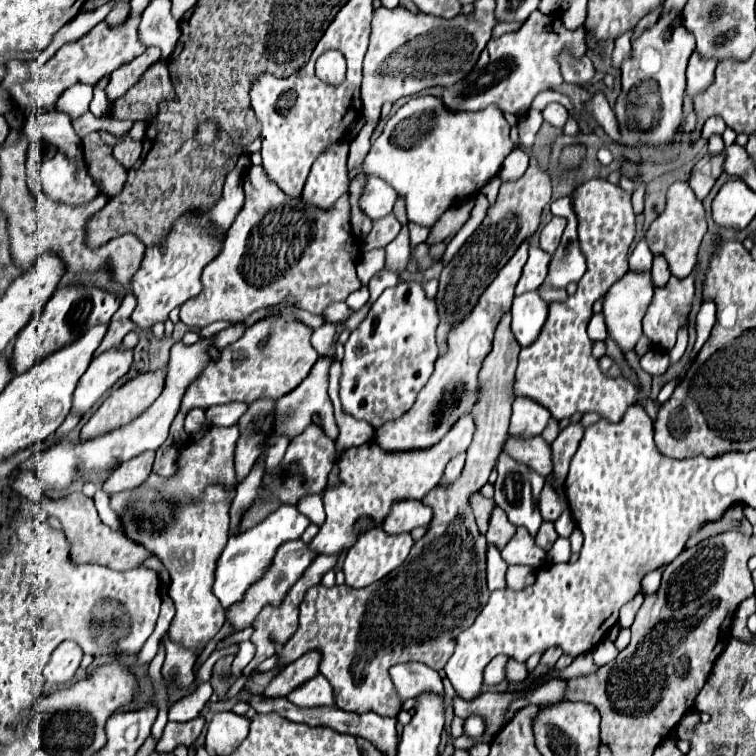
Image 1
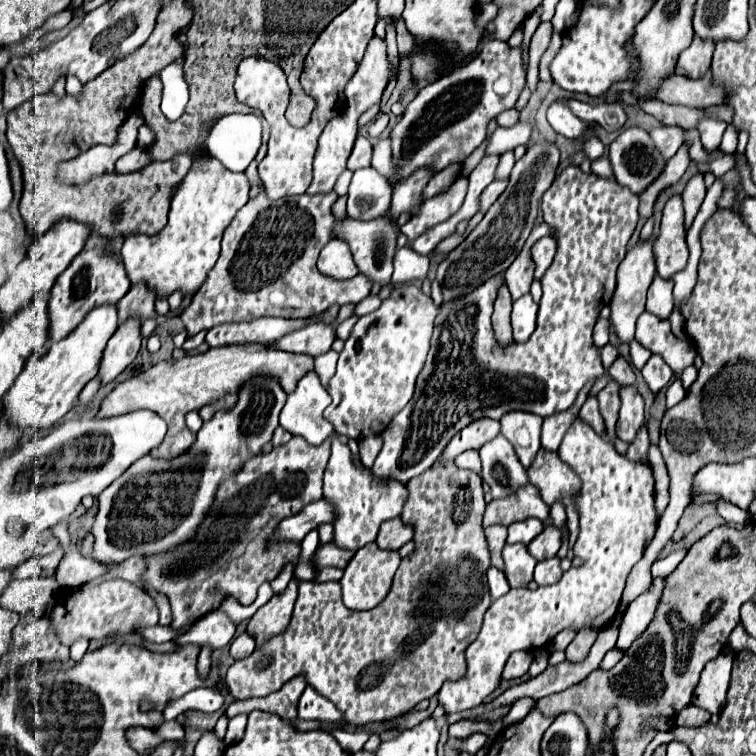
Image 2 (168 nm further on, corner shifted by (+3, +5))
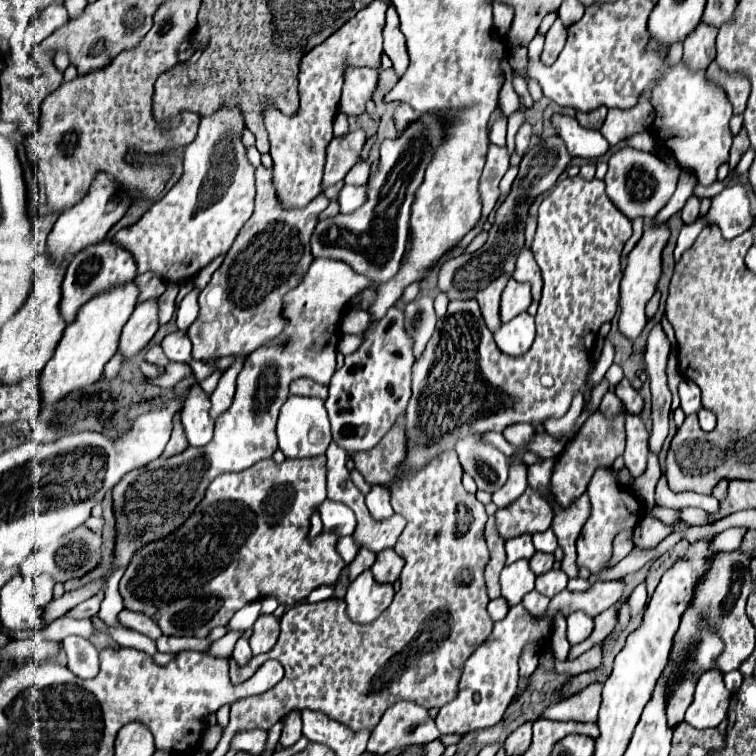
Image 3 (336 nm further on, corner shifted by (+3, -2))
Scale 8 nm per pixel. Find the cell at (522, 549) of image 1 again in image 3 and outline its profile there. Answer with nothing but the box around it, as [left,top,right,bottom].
[501,559,535,605]

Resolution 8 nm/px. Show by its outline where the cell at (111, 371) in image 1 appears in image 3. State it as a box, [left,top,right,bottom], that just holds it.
[119,299,159,359]

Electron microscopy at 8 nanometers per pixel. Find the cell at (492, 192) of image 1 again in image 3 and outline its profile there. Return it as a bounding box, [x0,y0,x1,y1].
[507,105,525,151]

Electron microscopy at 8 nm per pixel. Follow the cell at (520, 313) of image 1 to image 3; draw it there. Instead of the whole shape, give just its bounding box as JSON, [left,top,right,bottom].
[493,313,535,357]

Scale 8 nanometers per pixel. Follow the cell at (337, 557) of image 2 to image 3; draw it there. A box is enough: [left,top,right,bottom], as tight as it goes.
[349,547,375,579]

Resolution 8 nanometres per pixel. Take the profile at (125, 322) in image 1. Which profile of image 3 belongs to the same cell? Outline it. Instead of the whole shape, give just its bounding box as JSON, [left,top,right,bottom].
[135,273,165,301]

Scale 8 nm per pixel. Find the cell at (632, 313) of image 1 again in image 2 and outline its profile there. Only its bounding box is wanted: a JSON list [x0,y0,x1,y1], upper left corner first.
[609,240,655,342]

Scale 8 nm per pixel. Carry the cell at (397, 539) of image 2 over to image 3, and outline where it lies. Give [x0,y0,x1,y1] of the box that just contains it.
[371,549,403,585]

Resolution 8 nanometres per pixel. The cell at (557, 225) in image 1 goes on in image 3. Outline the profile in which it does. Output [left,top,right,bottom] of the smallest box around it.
[513,247,543,303]

